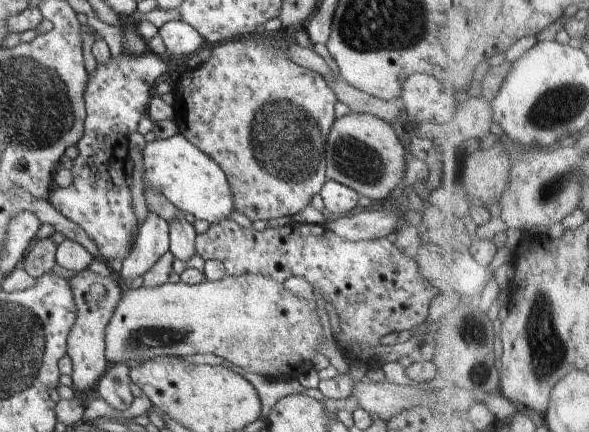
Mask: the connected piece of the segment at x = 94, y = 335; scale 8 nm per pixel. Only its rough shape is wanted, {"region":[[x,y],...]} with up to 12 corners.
{"region":[[86,268],[69,279],[75,320],[66,354],[72,387],[96,388],[108,363],[105,329],[117,275]]}

